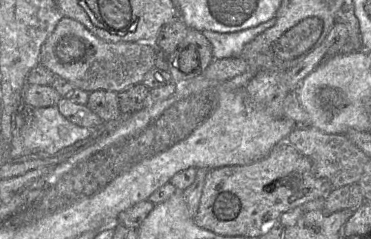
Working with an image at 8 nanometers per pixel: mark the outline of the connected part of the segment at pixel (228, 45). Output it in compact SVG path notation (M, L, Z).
M276 16L255 27L239 32L219 33L210 30L202 31L212 45L213 60L240 56L243 48L265 30L274 26Z

